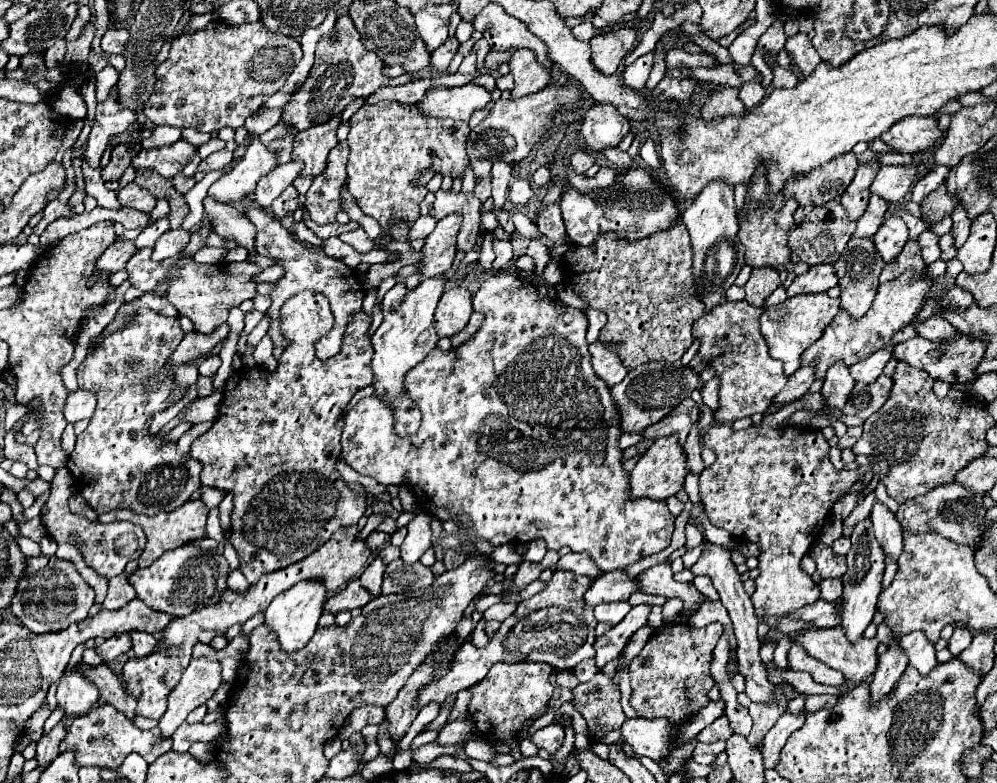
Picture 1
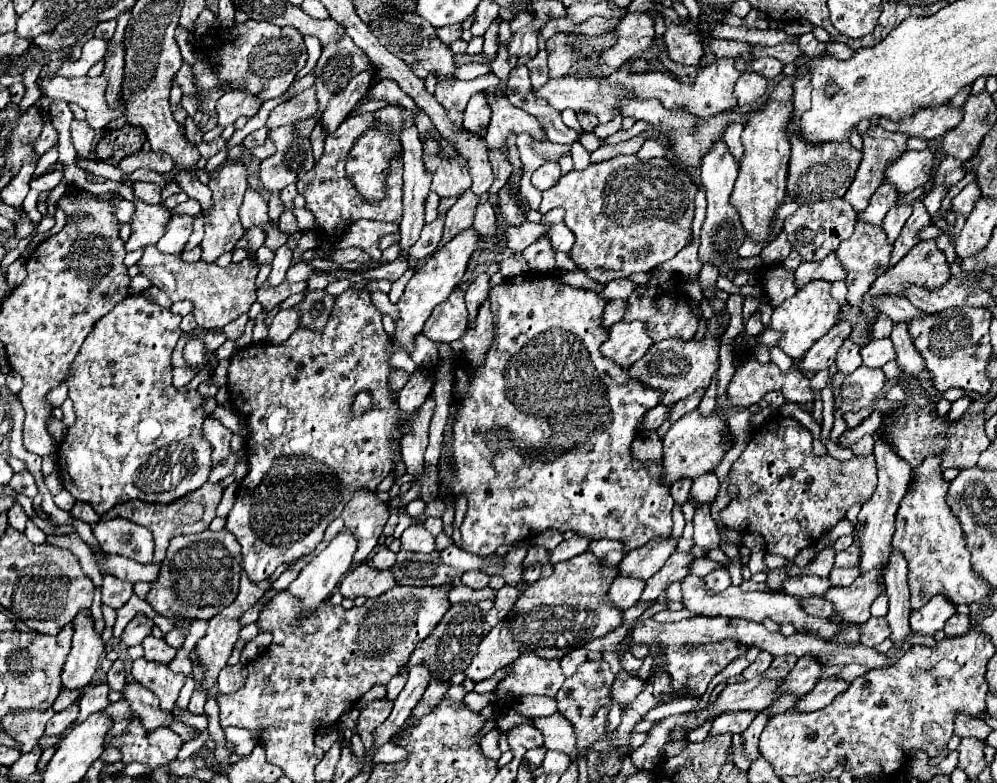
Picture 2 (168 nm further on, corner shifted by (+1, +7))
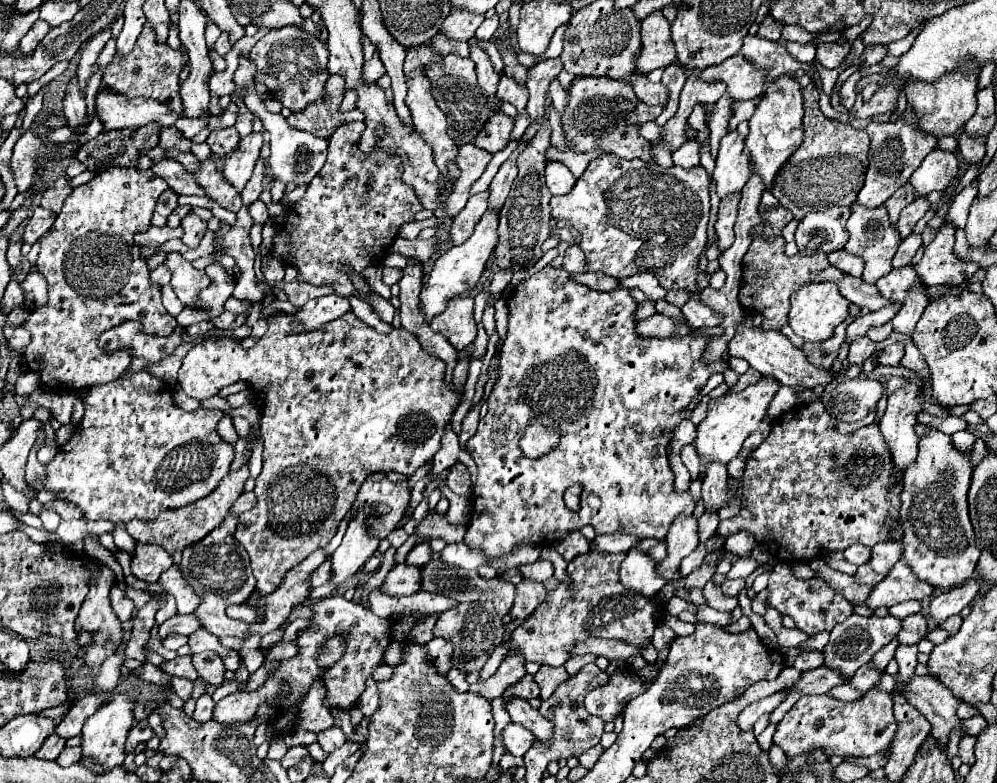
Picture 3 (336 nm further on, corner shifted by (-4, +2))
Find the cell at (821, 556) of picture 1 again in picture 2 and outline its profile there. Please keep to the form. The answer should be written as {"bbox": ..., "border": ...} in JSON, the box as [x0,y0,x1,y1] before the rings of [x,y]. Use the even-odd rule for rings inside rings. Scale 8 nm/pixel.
{"bbox":[835,544,859,566],"border":[[[853,544],[843,552],[837,552],[835,566],[857,566],[859,564],[859,548]]]}

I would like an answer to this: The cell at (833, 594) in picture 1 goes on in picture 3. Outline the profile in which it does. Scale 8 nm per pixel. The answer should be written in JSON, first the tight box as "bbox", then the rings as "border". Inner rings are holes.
{"bbox":[856,565,884,585],"border":[[[862,565],[862,567],[858,567],[856,579],[858,579],[858,583],[862,583],[862,585],[876,585],[876,583],[880,583],[880,581],[884,579],[884,575],[878,575],[876,571],[872,571],[870,565]]]}

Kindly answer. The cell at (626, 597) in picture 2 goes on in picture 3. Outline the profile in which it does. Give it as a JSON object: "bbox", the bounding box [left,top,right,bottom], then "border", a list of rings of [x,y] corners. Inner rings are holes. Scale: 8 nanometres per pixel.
{"bbox":[620,549,666,597],"border":[[[634,549],[628,551],[628,557],[620,567],[620,581],[624,587],[634,589],[644,597],[654,597],[666,585],[666,581],[656,573],[656,561],[646,559],[646,555]]]}

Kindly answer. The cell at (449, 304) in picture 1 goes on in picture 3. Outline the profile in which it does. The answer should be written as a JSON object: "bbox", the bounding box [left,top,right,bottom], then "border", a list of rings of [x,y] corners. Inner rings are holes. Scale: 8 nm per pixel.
{"bbox":[430,297,476,351],"border":[[[454,297],[450,299],[446,311],[430,321],[430,327],[444,335],[456,351],[468,347],[476,337],[476,321],[472,317],[474,297]]]}

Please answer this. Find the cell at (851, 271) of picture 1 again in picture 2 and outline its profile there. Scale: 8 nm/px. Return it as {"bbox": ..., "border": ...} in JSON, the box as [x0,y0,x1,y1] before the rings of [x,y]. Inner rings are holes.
{"bbox":[837,222,891,306],"border":[[[857,222],[855,224],[855,232],[849,240],[841,242],[841,246],[837,248],[837,260],[843,262],[843,268],[847,270],[847,302],[857,306],[863,298],[863,294],[867,294],[867,290],[871,288],[871,284],[889,268],[889,256],[891,256],[891,244],[887,242],[885,232],[881,230],[881,226],[873,226],[873,224],[865,224],[865,222]]]}

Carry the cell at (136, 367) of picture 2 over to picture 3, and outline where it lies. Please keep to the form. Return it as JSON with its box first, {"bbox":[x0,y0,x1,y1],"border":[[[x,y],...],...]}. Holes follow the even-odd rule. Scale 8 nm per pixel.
{"bbox":[44,321,234,521],"border":[[[126,321],[100,335],[102,349],[132,351],[132,373],[88,389],[86,413],[76,433],[46,465],[44,489],[52,491],[58,501],[78,505],[88,521],[158,519],[166,509],[186,507],[210,495],[234,461],[234,445],[220,439],[216,431],[224,413],[218,409],[188,413],[176,407],[170,387],[142,369],[172,355],[182,343],[184,327],[176,327],[170,337],[144,335],[138,327],[138,321]]]}

